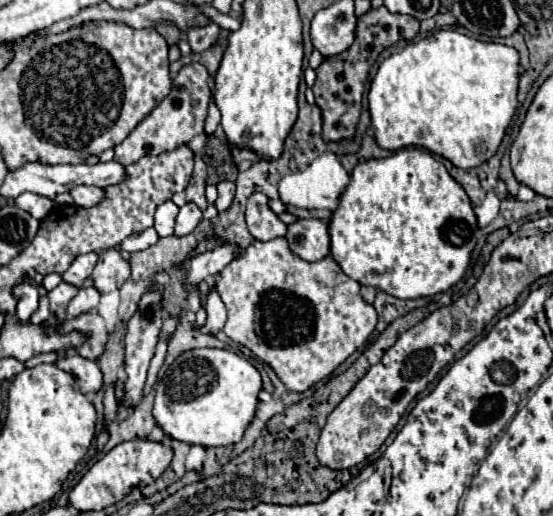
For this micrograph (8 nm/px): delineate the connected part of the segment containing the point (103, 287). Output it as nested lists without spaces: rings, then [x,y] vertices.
[[[108,248],[100,252],[98,264],[92,272],[94,288],[100,294],[118,290],[124,284],[124,280],[128,280],[128,276],[130,276],[128,262],[122,258],[122,254],[116,248]]]

